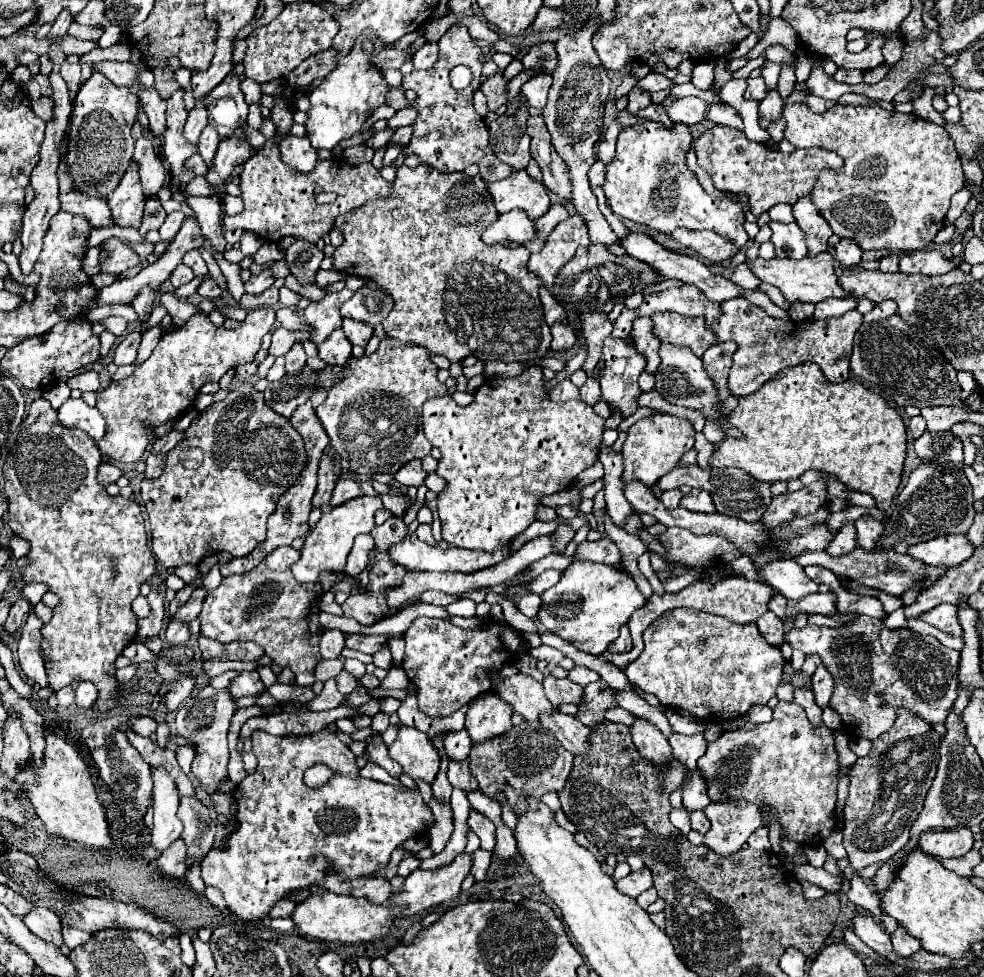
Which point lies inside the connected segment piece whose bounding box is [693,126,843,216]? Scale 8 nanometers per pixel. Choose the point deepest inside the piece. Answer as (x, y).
(736, 164)

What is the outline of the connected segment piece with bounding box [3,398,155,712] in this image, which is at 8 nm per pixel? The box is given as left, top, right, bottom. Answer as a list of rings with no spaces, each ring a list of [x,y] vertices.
[[[37,398],[31,404],[29,414],[27,414],[27,418],[23,422],[23,430],[21,430],[21,434],[17,438],[17,448],[11,450],[11,454],[9,454],[9,458],[7,458],[5,466],[3,466],[3,474],[5,474],[3,494],[9,500],[9,510],[7,510],[9,528],[17,536],[21,536],[21,538],[31,542],[31,552],[27,554],[29,564],[25,568],[21,568],[23,584],[45,582],[51,588],[51,592],[61,596],[61,602],[59,602],[59,606],[55,606],[55,614],[53,614],[51,622],[43,624],[43,628],[41,628],[41,634],[43,634],[41,654],[45,656],[49,687],[56,693],[61,688],[69,686],[71,682],[75,682],[75,680],[91,680],[99,688],[99,700],[95,702],[93,710],[95,712],[109,712],[111,708],[115,708],[119,704],[119,698],[121,698],[121,682],[115,678],[115,662],[123,654],[123,648],[129,646],[137,636],[137,616],[131,610],[131,602],[133,602],[133,598],[139,596],[139,584],[149,582],[151,576],[155,574],[155,556],[147,546],[147,532],[145,532],[145,524],[143,524],[141,504],[137,500],[131,500],[131,498],[109,496],[105,492],[105,488],[97,482],[97,464],[101,464],[101,452],[97,450],[97,444],[85,432],[75,430],[75,428],[65,428],[63,424],[59,424],[57,410],[53,410],[51,404],[45,398]]]

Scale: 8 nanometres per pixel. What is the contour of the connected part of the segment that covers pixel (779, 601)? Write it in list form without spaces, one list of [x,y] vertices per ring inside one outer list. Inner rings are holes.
[[[771,588],[773,589],[773,598],[769,602],[769,610],[773,611],[779,618],[783,618],[787,611],[788,599],[776,588]]]

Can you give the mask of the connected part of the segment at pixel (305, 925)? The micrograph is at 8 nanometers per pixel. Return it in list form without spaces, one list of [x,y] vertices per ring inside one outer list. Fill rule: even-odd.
[[[333,892],[325,894],[309,894],[303,902],[299,902],[291,914],[291,920],[295,926],[311,936],[319,938],[325,942],[343,942],[343,944],[353,944],[353,942],[369,942],[373,938],[385,936],[393,924],[395,916],[401,912],[401,908],[389,908],[383,904],[373,904],[365,898],[353,898],[353,896],[339,896]]]

